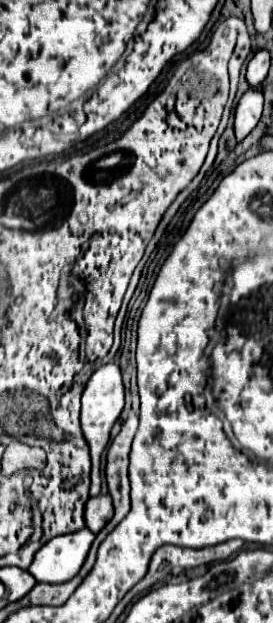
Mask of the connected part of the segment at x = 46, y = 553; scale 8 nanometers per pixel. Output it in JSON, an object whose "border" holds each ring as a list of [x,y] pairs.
{"border":[[[88,528],[56,536],[34,554],[34,562],[30,564],[28,572],[36,578],[36,582],[46,584],[68,582],[82,568],[86,554],[92,546],[92,540],[94,534]]]}

